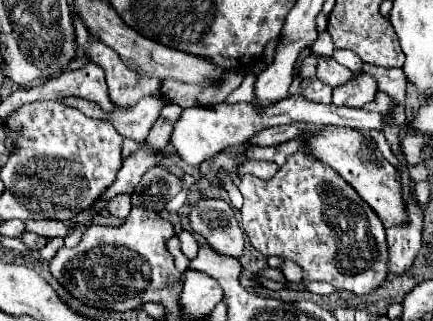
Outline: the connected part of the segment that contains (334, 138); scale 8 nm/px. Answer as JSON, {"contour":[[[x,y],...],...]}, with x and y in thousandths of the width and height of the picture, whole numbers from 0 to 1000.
{"contour":[[[751,393],[732,411],[718,411],[709,424],[714,436],[714,480],[746,498],[760,511],[769,530],[778,530],[820,592],[824,604],[866,654],[875,685],[885,692],[889,710],[903,704],[931,704],[940,679],[940,648],[926,611],[926,579],[921,579],[921,530],[903,517],[885,480],[875,474],[866,436],[848,430],[838,411],[815,405],[815,399],[788,399],[788,393]]]}

